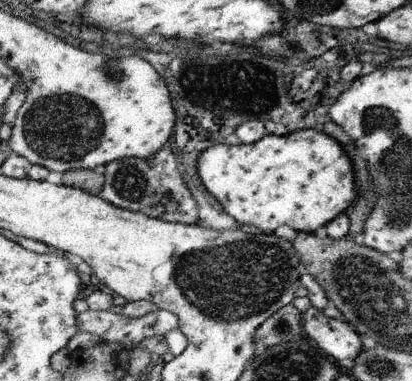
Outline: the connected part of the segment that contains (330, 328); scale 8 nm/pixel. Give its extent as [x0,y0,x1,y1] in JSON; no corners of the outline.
[302,306,364,361]

